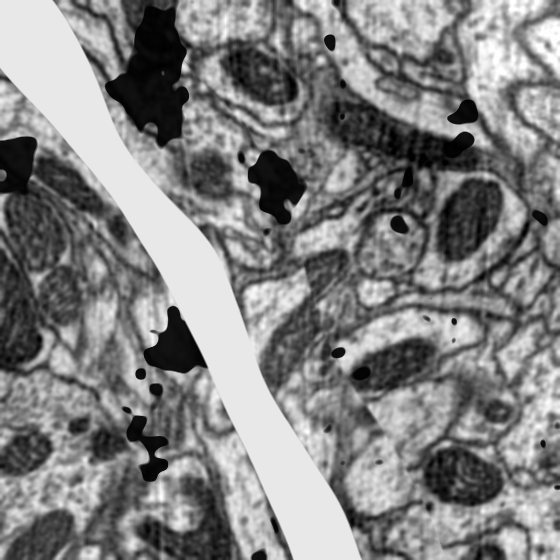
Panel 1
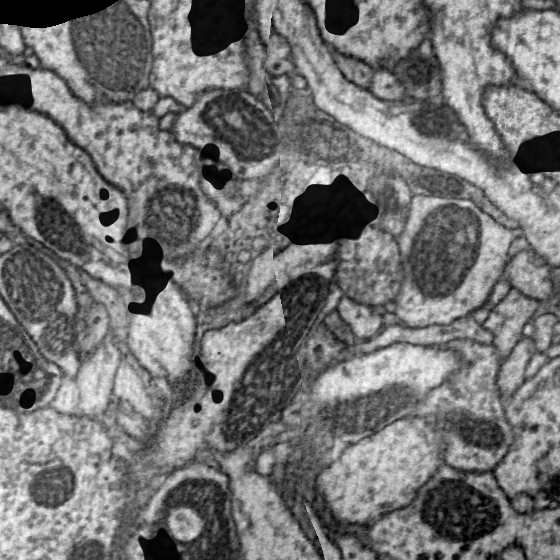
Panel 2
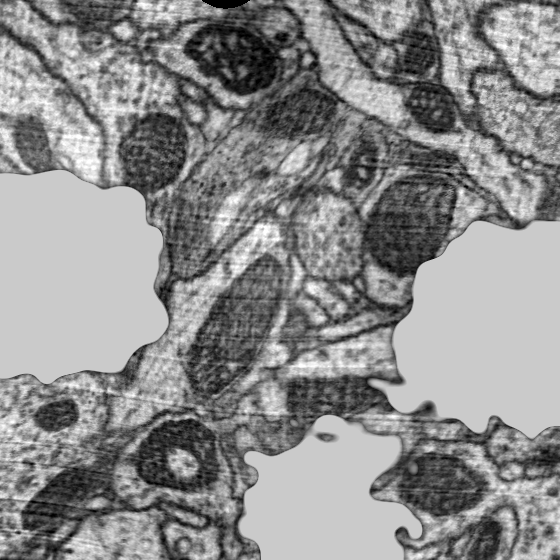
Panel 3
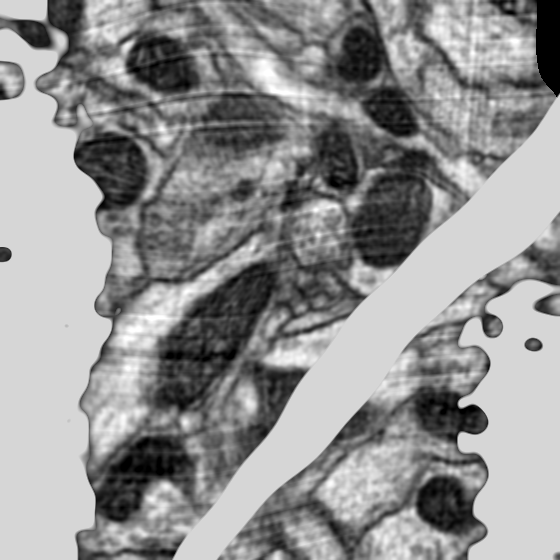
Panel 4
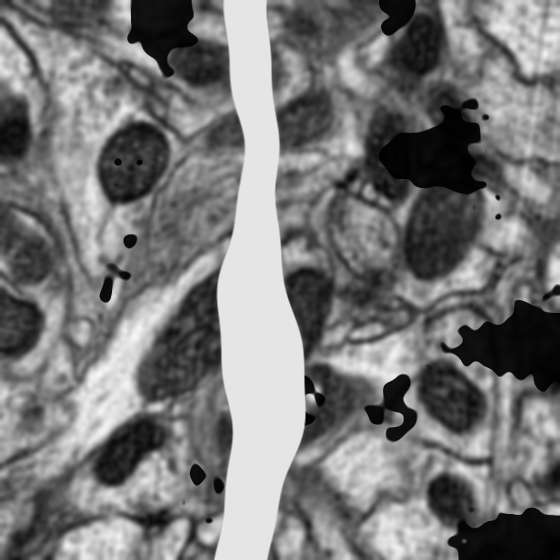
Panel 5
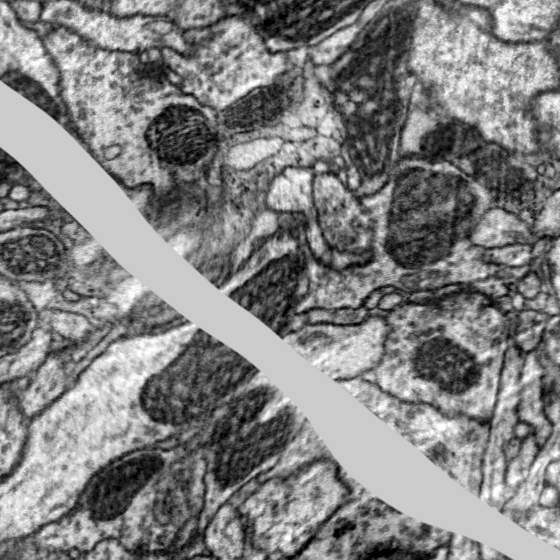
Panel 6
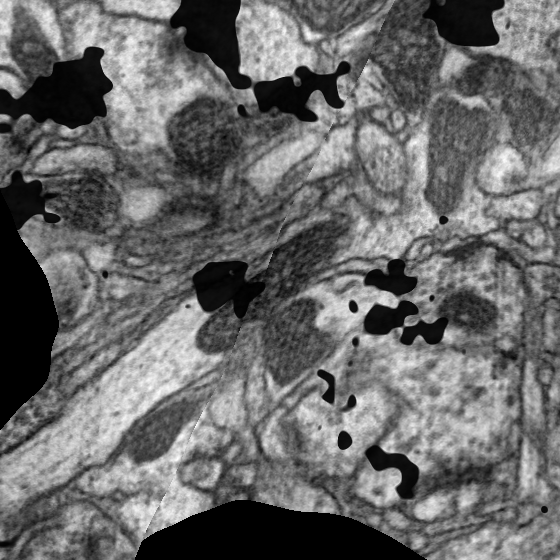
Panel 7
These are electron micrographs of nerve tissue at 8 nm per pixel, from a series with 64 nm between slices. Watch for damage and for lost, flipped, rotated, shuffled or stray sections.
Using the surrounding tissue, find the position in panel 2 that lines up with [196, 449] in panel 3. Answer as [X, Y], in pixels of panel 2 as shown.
[205, 512]

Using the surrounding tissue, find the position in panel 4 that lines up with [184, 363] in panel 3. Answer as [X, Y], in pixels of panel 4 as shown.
[165, 355]

